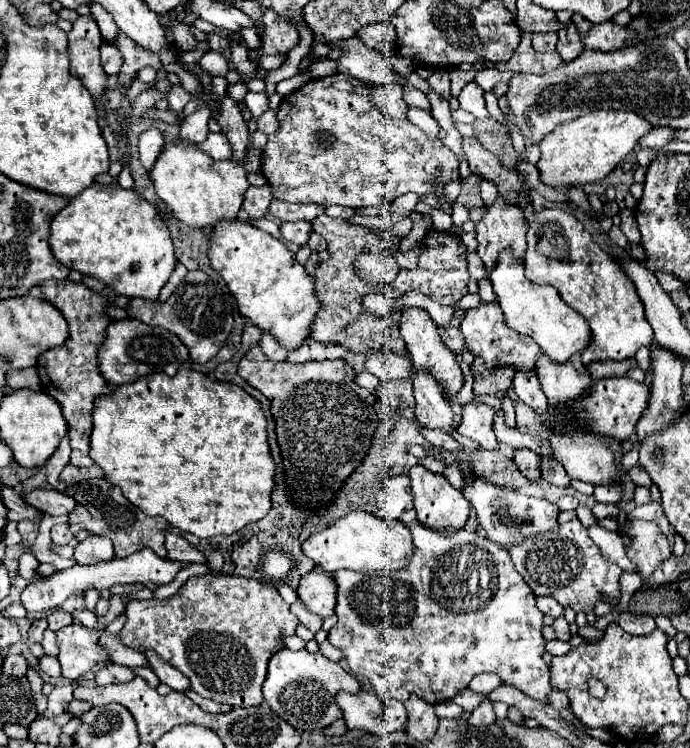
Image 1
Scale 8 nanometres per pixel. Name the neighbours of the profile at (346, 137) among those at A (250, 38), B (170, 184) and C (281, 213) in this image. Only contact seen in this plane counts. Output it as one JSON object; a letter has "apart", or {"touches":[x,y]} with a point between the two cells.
{"A":"apart","B":{"touches":[261,160]},"C":{"touches":[298,203]}}

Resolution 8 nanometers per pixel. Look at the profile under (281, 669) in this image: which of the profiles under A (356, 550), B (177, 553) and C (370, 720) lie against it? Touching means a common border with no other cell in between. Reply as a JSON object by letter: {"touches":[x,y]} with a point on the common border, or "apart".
{"A":"apart","B":"apart","C":{"touches":[337,703]}}

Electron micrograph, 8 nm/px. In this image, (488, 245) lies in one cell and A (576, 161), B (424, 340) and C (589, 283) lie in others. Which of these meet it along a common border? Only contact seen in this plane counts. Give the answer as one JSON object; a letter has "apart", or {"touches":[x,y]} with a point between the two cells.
{"A":"apart","B":"apart","C":{"touches":[526,241]}}

